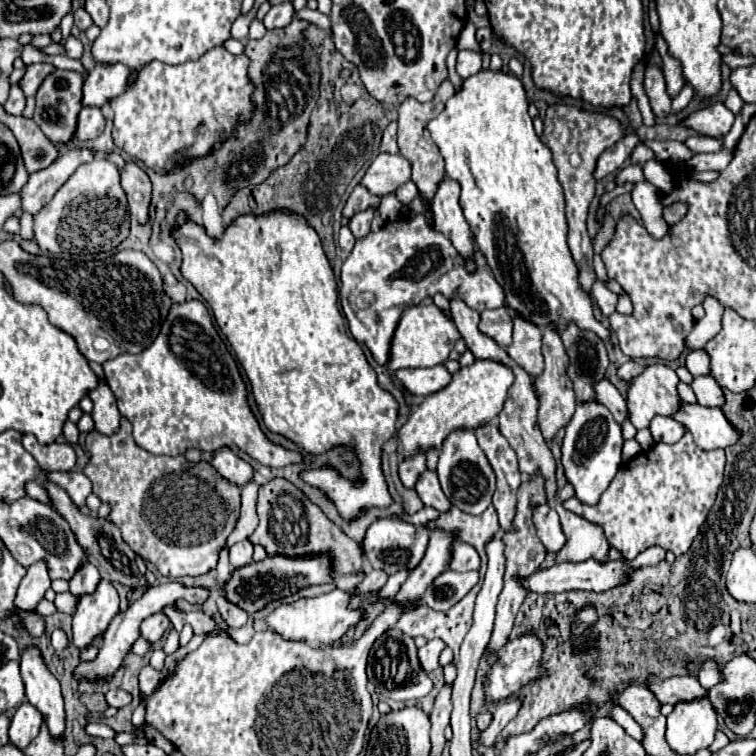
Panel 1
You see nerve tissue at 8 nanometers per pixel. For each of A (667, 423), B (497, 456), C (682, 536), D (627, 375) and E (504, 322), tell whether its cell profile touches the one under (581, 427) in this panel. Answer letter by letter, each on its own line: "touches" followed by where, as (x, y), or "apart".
A: apart
B: apart
C: touches (602, 493)
D: apart
E: apart

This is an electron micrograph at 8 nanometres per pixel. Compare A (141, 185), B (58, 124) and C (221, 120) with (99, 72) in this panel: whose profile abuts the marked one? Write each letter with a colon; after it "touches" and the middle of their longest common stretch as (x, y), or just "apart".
A: apart
B: touches (82, 92)
C: touches (122, 93)

